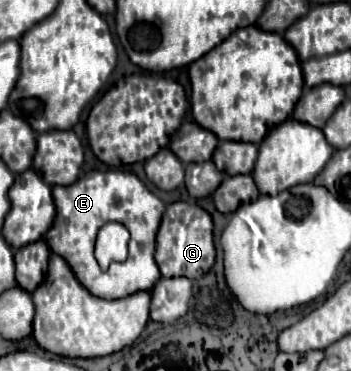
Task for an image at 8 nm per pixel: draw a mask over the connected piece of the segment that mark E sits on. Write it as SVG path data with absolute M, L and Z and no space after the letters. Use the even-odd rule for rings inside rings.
M91 171L89 175L81 177L79 181L67 187L53 187L53 201L55 201L55 221L47 231L45 239L53 253L61 255L69 267L73 269L75 277L97 297L101 299L121 299L137 291L151 291L155 281L159 281L161 273L153 259L155 251L155 235L165 211L165 205L159 197L155 197L133 173L125 171ZM117 221L123 223L129 233L129 257L123 263L113 263L105 273L99 269L93 257L95 237L97 231L107 223Z

